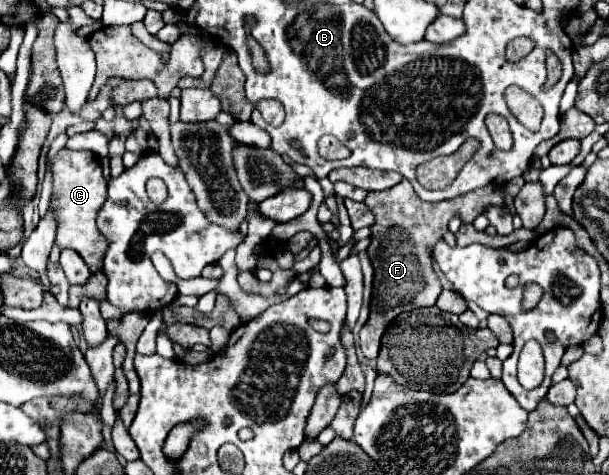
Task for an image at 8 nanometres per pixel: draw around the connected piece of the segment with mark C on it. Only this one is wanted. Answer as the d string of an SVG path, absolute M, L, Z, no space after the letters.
M61 149L53 159L53 205L57 209L57 245L75 249L91 271L99 271L105 255L105 239L99 235L95 217L107 199L107 179L99 175L83 175L83 151Z

